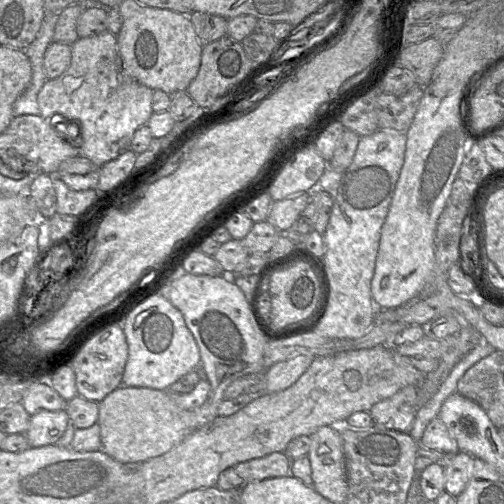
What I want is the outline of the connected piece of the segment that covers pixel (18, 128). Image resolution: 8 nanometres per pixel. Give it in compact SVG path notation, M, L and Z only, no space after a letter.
M21 115L13 117L3 133L11 133L29 142L28 161L37 166L39 172L55 173L64 160L80 155L80 149L72 146L52 127L51 120L40 115Z

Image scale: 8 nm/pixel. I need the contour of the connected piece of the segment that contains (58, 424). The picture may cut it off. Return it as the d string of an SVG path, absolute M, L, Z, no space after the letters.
M40 410L30 417L30 425L25 435L30 447L54 445L64 434L69 423L65 410Z

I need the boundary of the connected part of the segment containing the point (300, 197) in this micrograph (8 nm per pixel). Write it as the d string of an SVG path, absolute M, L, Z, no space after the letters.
M296 192L294 195L273 201L267 220L279 231L287 231L310 201L310 192Z

